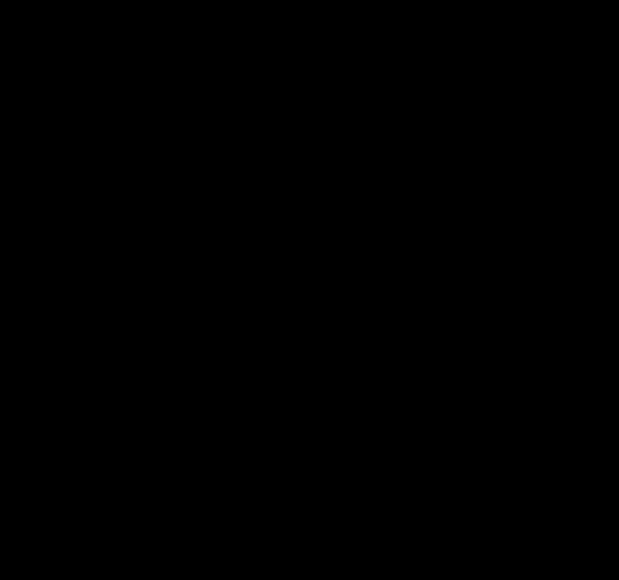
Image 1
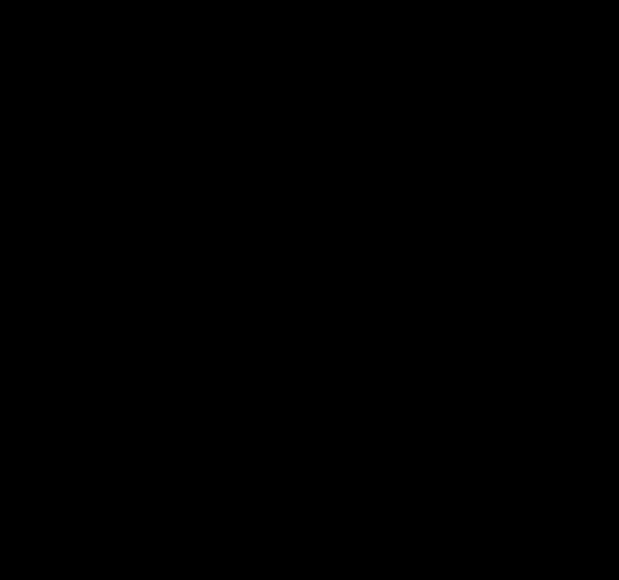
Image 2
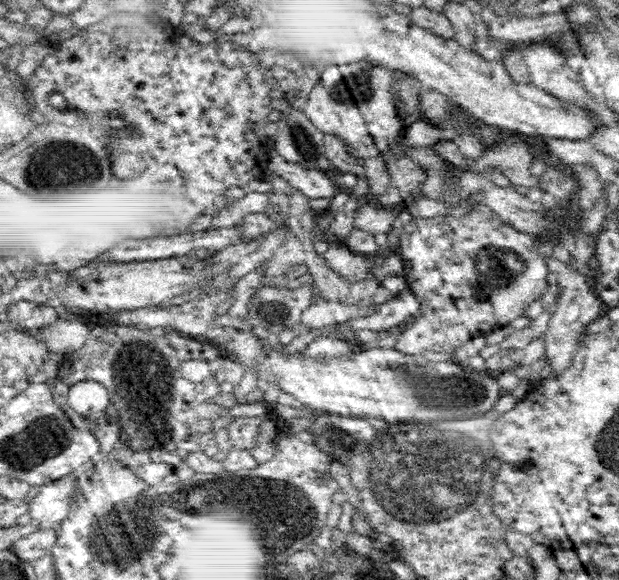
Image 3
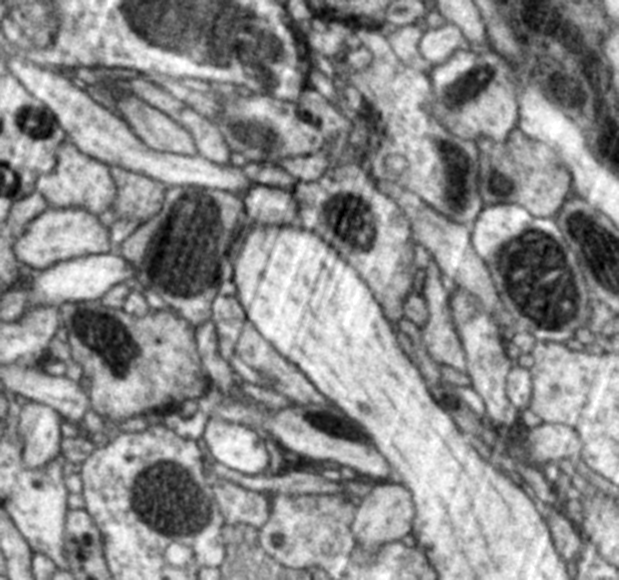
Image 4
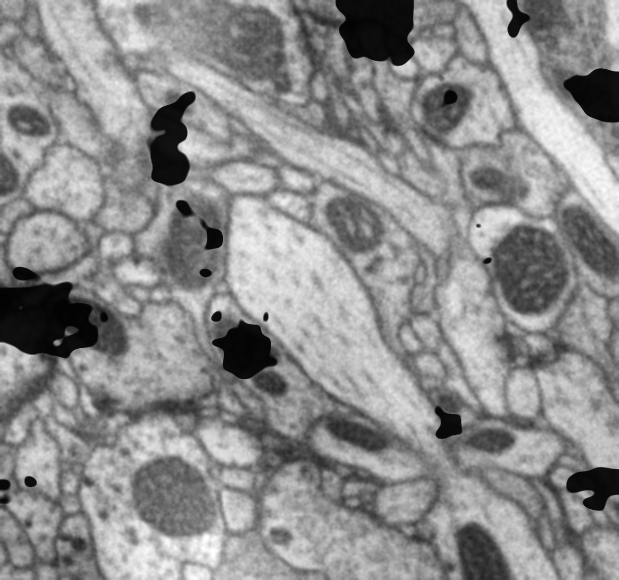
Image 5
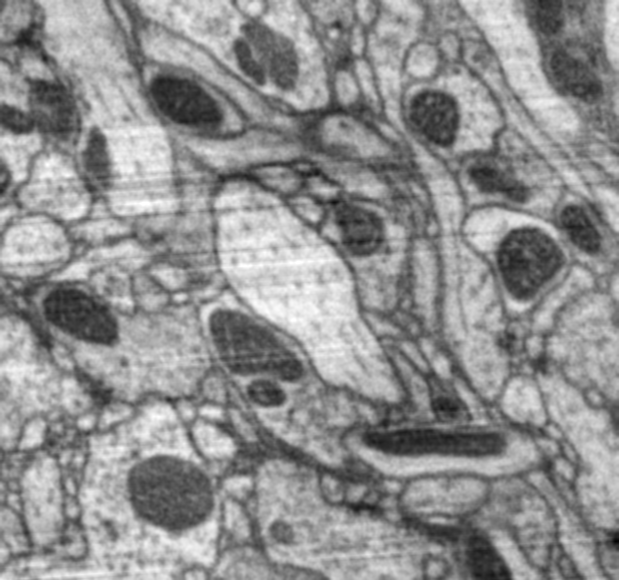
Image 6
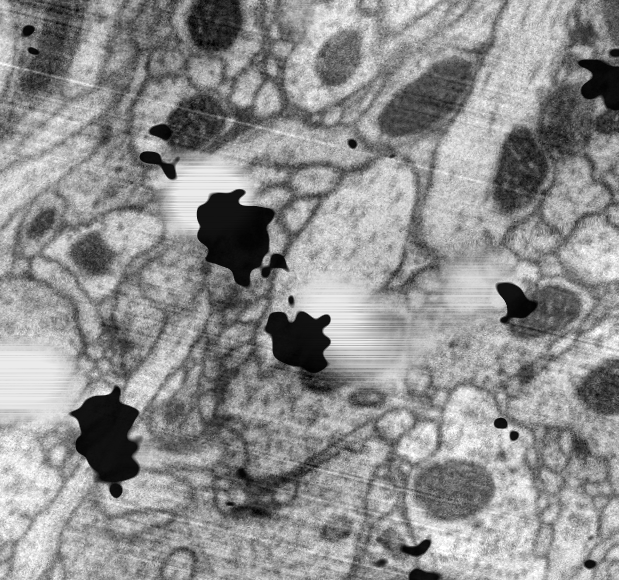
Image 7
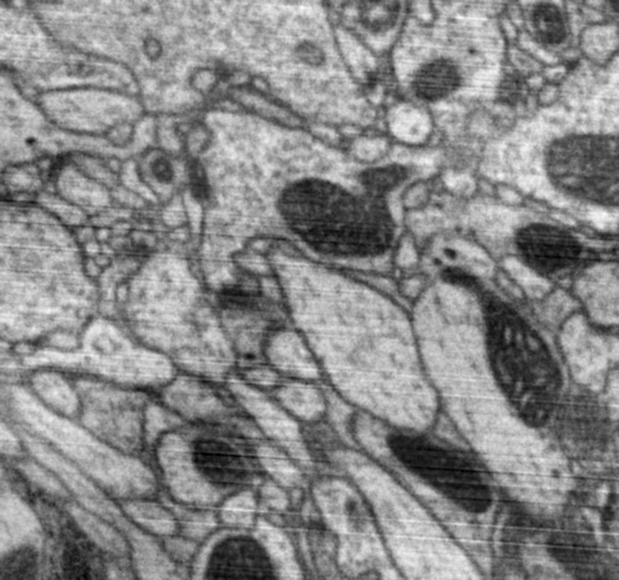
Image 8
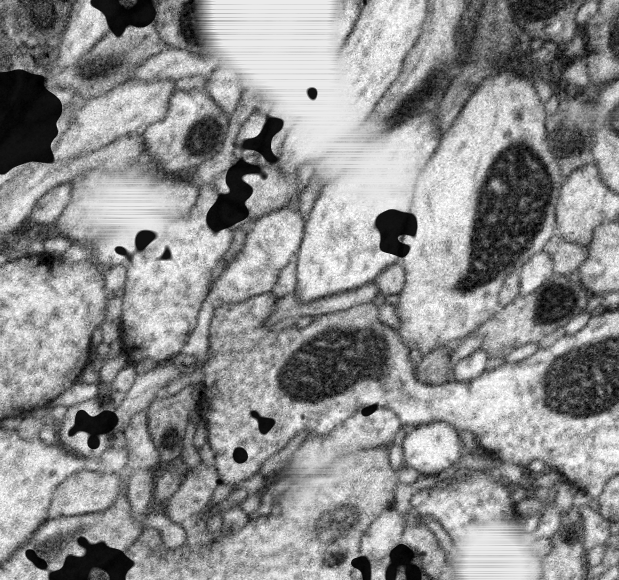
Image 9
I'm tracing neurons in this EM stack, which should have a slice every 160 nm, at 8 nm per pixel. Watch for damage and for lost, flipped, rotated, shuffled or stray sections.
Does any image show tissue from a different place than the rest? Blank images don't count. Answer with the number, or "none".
3

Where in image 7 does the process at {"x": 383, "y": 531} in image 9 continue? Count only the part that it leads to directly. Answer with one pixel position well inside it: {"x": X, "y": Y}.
{"x": 382, "y": 498}

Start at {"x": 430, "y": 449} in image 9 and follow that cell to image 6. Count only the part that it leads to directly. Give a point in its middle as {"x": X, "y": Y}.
{"x": 216, "y": 443}

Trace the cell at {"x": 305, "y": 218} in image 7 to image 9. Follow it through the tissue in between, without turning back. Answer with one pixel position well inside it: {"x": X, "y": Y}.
{"x": 270, "y": 245}

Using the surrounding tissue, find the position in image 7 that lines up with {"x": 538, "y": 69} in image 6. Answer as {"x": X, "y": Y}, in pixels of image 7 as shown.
{"x": 80, "y": 69}

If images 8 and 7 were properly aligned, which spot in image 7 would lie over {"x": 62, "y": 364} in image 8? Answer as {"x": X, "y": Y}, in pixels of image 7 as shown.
{"x": 55, "y": 242}

